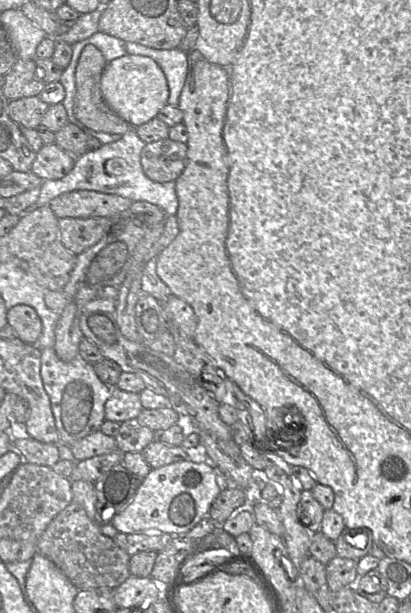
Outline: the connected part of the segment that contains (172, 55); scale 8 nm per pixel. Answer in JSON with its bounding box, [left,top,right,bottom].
[125,42,187,106]

